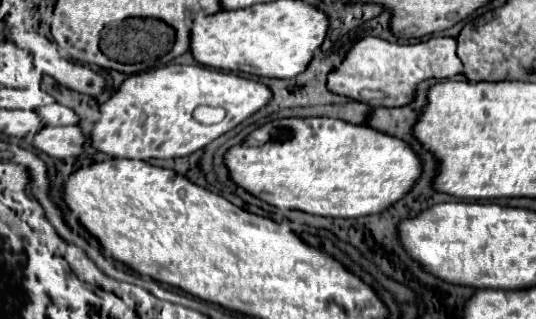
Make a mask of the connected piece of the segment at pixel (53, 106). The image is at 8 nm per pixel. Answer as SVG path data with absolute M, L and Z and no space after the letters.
M50 103L50 105L42 105L42 107L36 107L34 113L38 113L38 117L46 123L46 125L76 125L78 123L78 115L60 105L60 103Z

